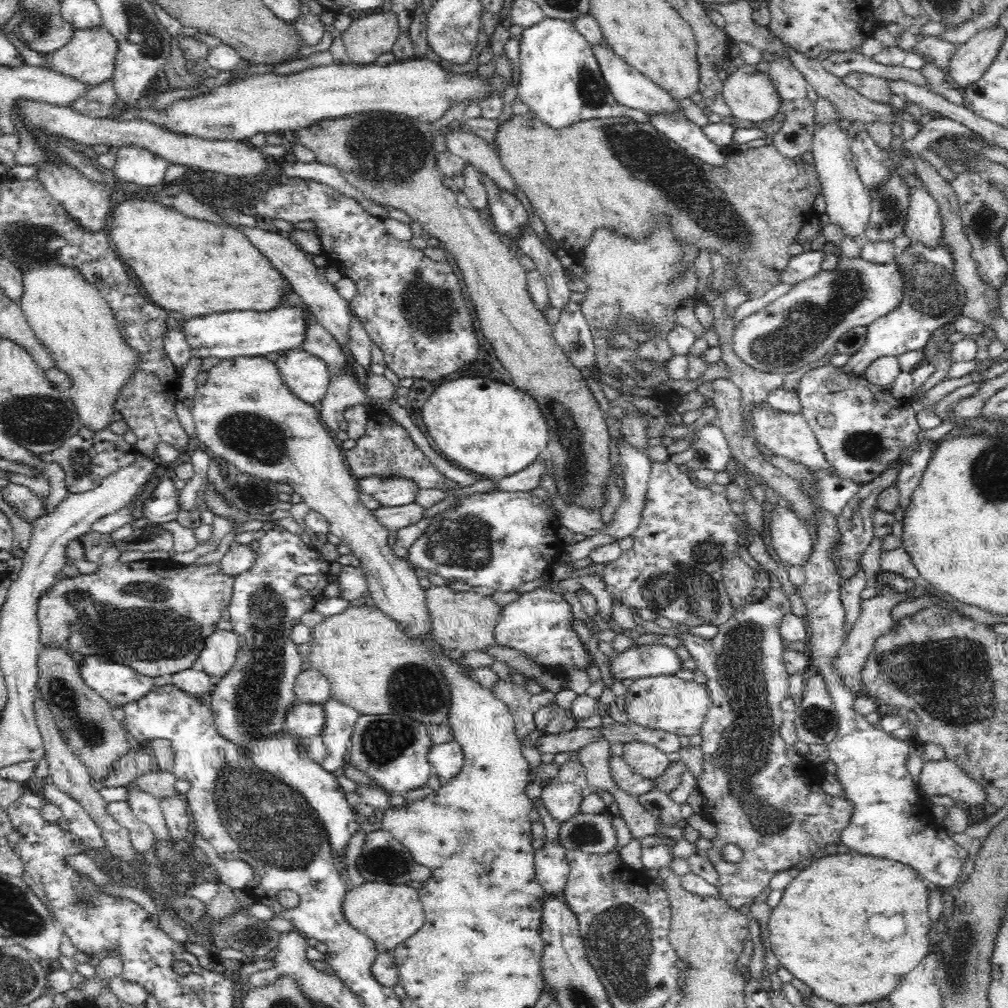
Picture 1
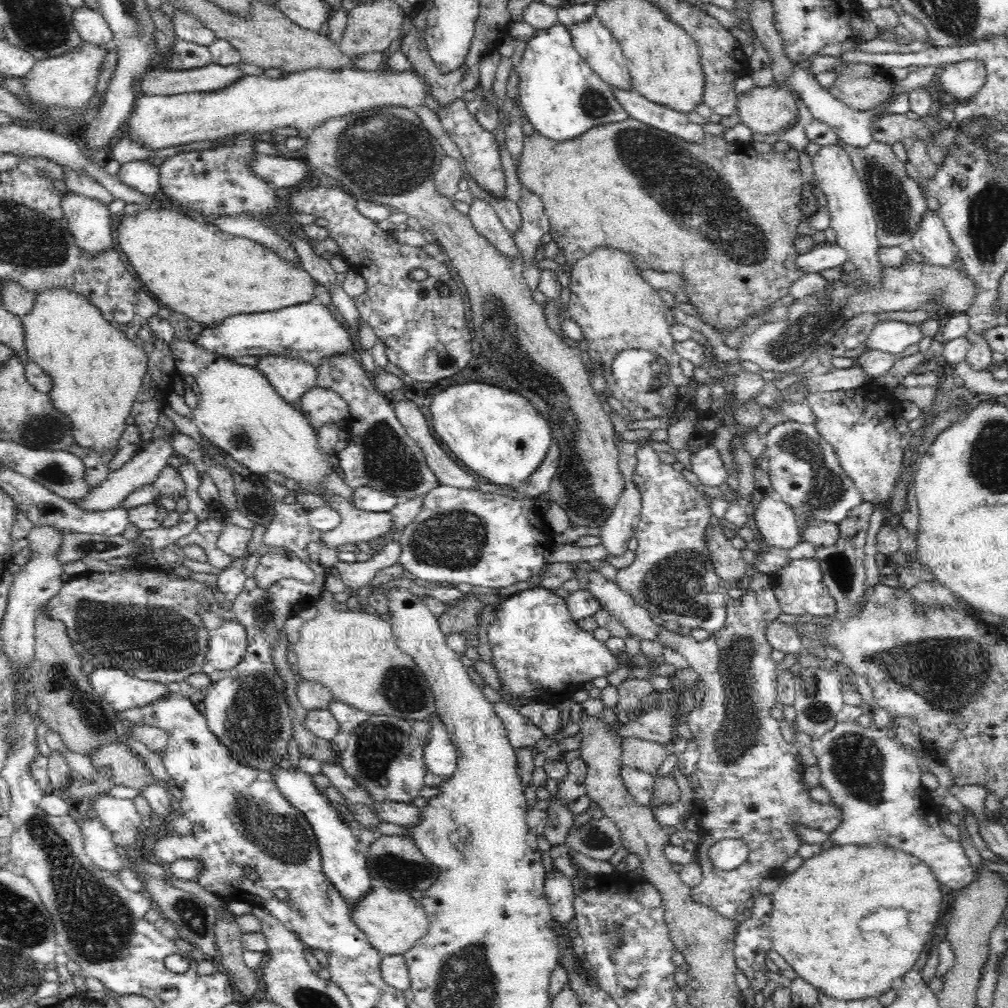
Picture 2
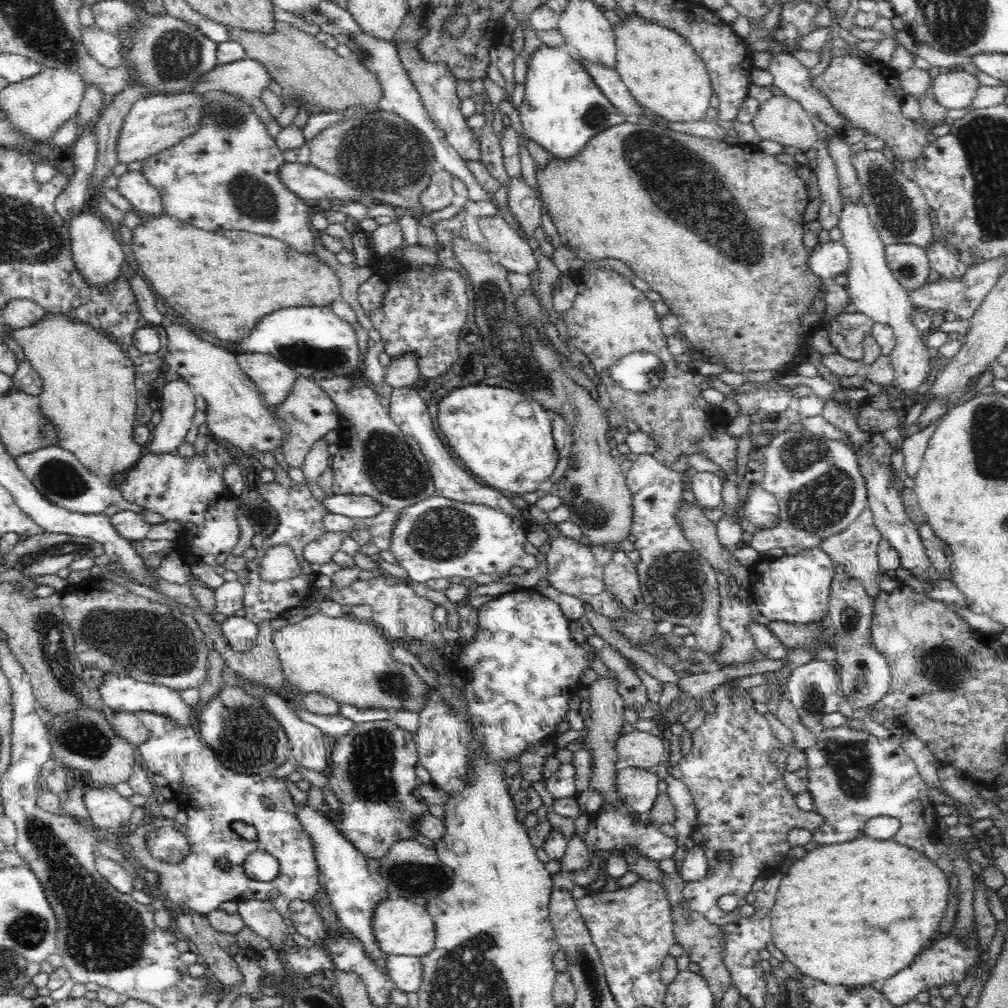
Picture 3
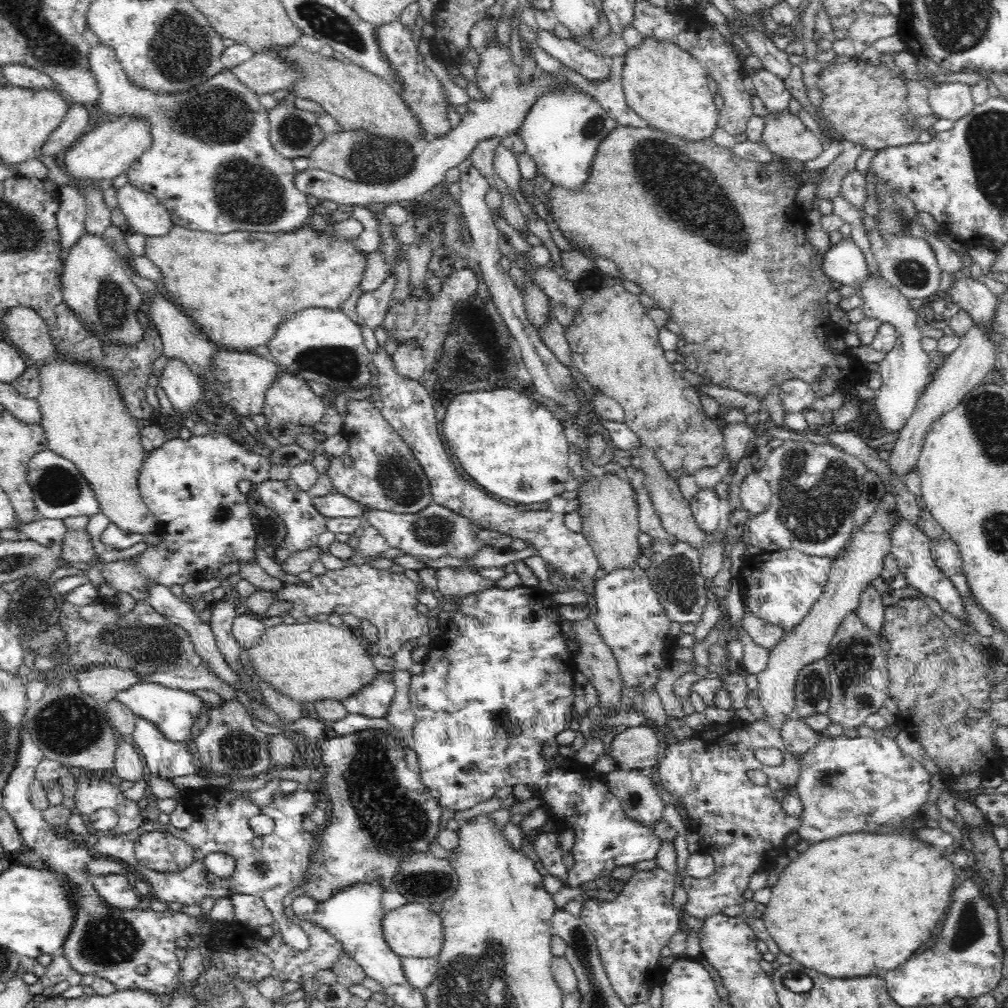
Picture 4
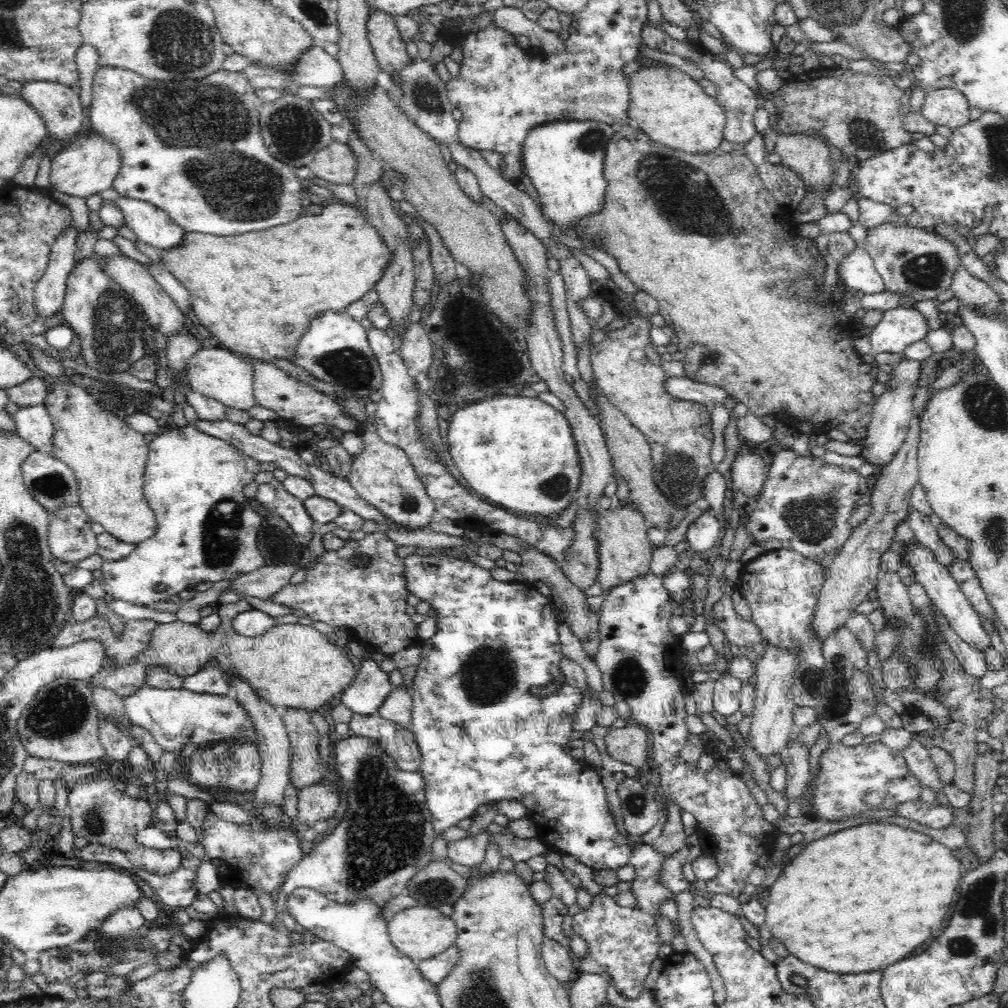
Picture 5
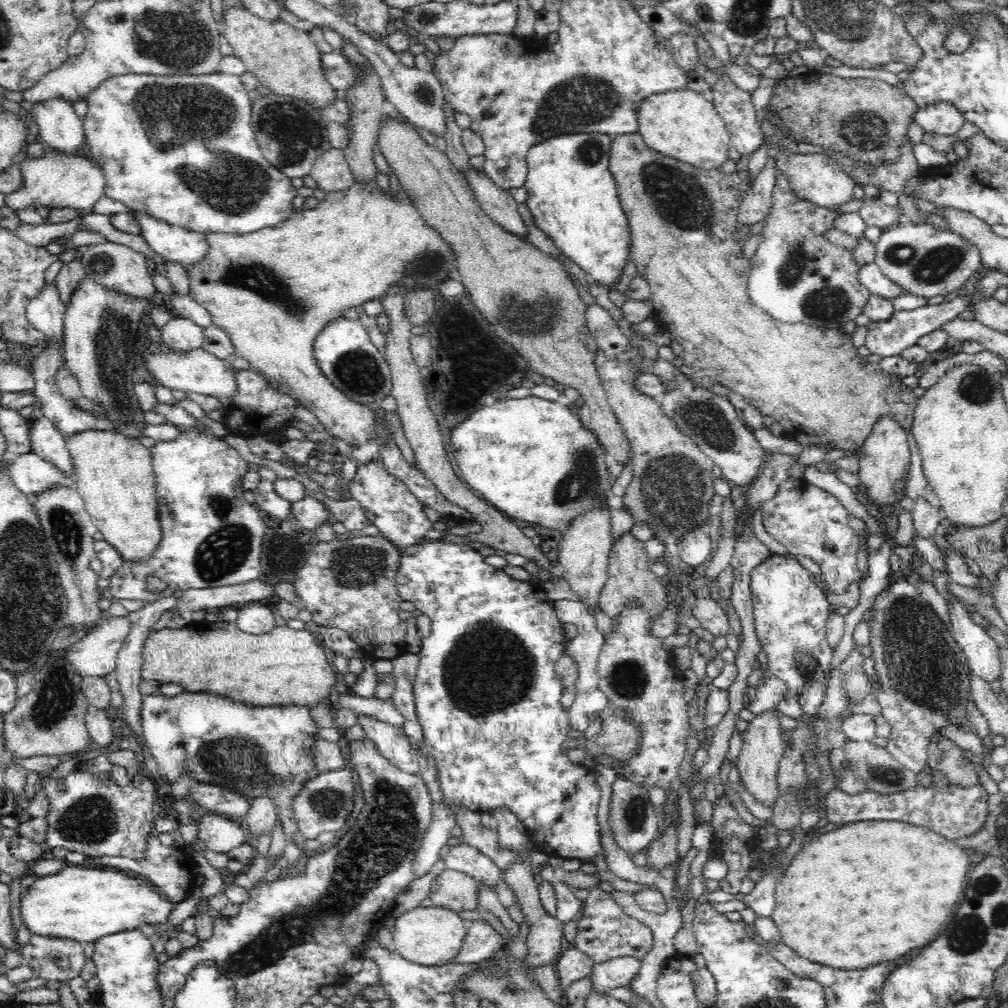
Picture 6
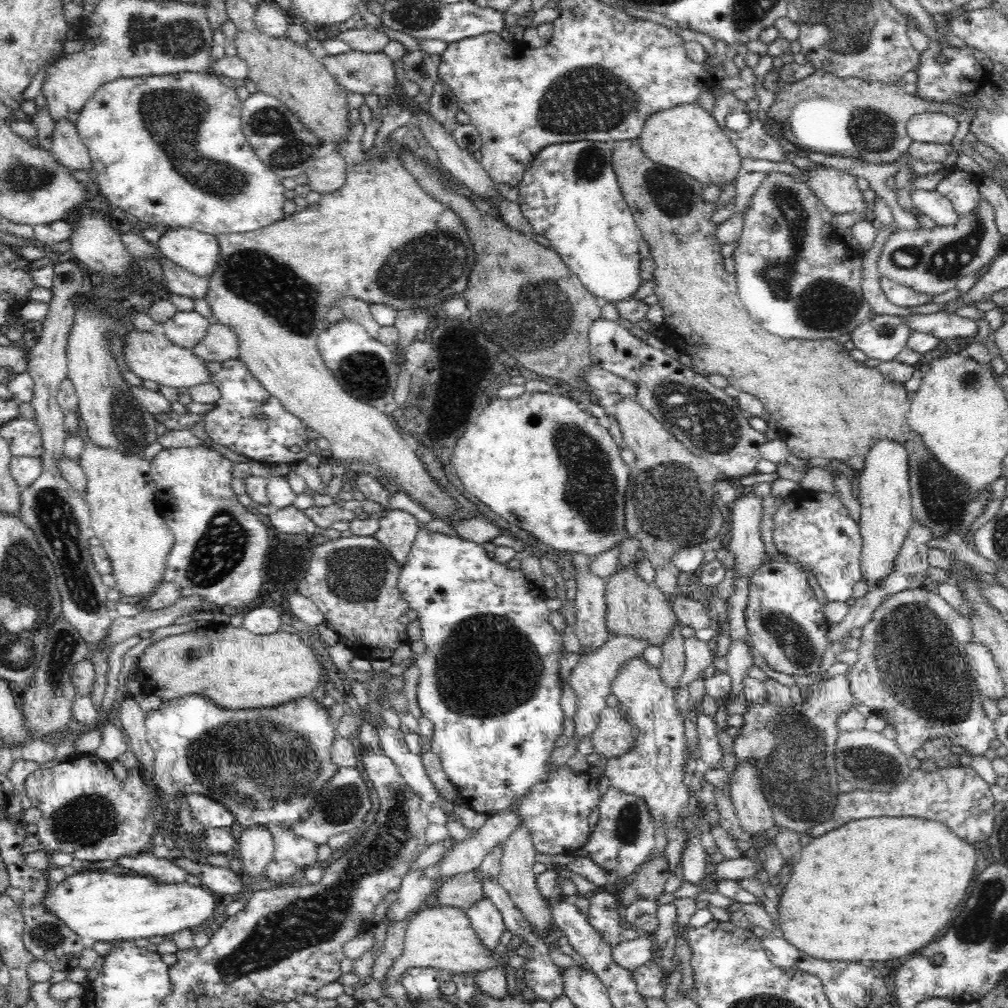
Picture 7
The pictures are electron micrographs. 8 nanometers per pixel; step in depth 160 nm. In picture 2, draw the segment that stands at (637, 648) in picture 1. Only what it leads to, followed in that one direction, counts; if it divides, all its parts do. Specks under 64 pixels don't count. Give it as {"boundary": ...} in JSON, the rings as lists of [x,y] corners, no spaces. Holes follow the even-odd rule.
{"boundary":[[[542,586],[518,591],[505,598],[495,611],[493,624],[488,630],[488,641],[492,652],[493,668],[501,678],[502,697],[506,701],[513,698],[532,698],[534,701],[556,704],[568,699],[579,689],[583,682],[592,681],[600,676],[608,676],[618,668],[619,660],[612,654],[605,642],[597,640],[593,632],[586,632],[572,618],[566,599]]]}

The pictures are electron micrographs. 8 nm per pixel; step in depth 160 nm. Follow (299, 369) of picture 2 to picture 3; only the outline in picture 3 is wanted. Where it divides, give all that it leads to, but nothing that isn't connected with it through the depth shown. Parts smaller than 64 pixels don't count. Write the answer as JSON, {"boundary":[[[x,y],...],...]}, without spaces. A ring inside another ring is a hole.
{"boundary":[[[236,354],[243,372],[254,382],[266,405],[282,404],[290,394],[299,375],[286,362],[270,354]]]}

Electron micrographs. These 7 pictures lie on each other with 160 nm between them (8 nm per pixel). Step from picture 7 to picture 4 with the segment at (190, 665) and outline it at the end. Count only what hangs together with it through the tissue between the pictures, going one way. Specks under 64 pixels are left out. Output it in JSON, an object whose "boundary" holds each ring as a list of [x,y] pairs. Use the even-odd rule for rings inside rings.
{"boundary":[[[328,621],[282,622],[270,626],[254,648],[244,651],[248,663],[262,681],[298,704],[328,699],[342,701],[370,685],[378,672],[372,655],[373,651],[362,635],[345,624],[339,628]],[[107,665],[77,669],[74,677],[79,682],[80,690],[101,704],[114,699],[121,690],[128,690],[139,682],[133,671]]]}

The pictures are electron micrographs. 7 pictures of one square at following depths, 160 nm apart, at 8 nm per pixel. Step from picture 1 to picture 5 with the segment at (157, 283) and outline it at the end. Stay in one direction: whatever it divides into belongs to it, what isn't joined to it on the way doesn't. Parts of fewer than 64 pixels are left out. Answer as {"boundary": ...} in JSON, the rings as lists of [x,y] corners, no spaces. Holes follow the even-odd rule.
{"boundary":[[[336,199],[325,203],[319,215],[312,215],[312,213],[305,211],[288,224],[273,226],[266,230],[221,237],[187,232],[178,246],[170,250],[158,250],[158,254],[160,254],[160,260],[165,269],[182,282],[190,292],[190,302],[194,314],[200,324],[209,330],[210,336],[214,336],[224,346],[224,349],[230,350],[238,356],[246,356],[270,364],[274,364],[276,359],[287,359],[292,362],[299,338],[309,329],[310,321],[326,311],[345,312],[349,304],[356,303],[366,292],[376,286],[378,279],[382,276],[382,271],[391,259],[390,249],[382,240],[381,234],[366,220],[361,208],[358,208],[356,204],[348,205],[348,203]]]}

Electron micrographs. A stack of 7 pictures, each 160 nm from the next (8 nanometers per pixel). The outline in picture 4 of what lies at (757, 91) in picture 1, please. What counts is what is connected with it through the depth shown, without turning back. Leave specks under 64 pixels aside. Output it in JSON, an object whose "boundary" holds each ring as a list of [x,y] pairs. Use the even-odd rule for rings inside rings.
{"boundary":[[[788,107],[779,114],[767,113],[763,119],[761,137],[774,155],[806,163],[824,151],[820,138]]]}

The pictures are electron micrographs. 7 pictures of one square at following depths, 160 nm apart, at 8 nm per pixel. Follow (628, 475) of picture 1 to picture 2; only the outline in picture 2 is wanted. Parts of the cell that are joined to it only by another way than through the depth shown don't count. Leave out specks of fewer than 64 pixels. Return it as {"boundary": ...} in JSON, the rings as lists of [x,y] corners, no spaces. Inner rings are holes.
{"boundary":[[[632,478],[625,482],[624,492],[616,508],[600,528],[602,545],[606,547],[608,555],[616,556],[619,562],[622,554],[628,550],[628,541],[634,536],[642,514],[642,496],[637,489],[638,486]]]}

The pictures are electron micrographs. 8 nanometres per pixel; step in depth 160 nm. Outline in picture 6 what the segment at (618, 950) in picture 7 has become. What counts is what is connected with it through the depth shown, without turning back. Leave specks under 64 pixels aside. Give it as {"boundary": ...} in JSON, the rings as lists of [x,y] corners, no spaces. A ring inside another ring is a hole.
{"boundary":[[[618,956],[604,963],[593,964],[589,975],[593,992],[608,994],[611,988],[628,987],[631,980],[638,974],[642,960],[635,956]]]}

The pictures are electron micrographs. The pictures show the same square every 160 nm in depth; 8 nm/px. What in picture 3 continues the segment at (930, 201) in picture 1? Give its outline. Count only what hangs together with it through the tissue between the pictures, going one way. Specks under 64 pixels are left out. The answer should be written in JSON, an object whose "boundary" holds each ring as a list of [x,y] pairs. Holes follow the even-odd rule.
{"boundary":[[[933,240],[931,245],[924,249],[929,260],[929,266],[946,280],[961,279],[968,270],[968,266],[948,250],[942,242]]]}

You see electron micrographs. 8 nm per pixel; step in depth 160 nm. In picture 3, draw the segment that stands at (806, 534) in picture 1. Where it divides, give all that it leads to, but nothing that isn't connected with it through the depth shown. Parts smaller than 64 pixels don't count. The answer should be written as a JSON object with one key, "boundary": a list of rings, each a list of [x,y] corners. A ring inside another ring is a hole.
{"boundary":[[[756,484],[752,488],[744,504],[745,518],[750,520],[756,528],[770,528],[778,522],[780,508],[777,499],[764,490],[761,484]]]}

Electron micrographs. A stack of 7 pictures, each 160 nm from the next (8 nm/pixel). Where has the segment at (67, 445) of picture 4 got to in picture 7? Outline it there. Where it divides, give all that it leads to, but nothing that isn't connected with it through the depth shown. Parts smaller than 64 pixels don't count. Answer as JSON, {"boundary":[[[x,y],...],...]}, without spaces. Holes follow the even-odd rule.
{"boundary":[[[87,440],[79,456],[79,465],[87,478],[85,502],[89,505],[91,527],[112,561],[112,575],[124,600],[142,602],[163,582],[165,560],[174,544],[173,532],[158,512],[156,483],[150,475],[151,462],[143,455],[126,455],[114,448],[102,448]]]}

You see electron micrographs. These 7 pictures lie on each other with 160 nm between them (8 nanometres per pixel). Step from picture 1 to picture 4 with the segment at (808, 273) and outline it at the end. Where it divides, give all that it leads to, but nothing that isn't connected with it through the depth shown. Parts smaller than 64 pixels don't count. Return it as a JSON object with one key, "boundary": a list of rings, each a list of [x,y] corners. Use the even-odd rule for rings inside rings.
{"boundary":[[[843,238],[836,244],[832,243],[822,257],[821,269],[828,278],[833,280],[836,286],[848,284],[858,292],[859,286],[870,273],[862,250],[851,238]]]}

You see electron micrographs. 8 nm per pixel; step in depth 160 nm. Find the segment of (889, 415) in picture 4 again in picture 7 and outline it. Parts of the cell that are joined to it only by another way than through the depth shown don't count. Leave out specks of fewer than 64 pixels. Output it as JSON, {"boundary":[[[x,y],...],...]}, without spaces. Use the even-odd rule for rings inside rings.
{"boundary":[[[888,438],[880,440],[868,451],[859,472],[859,503],[862,506],[860,532],[863,540],[860,569],[869,589],[892,572],[894,559],[913,525],[909,472],[908,449]]]}

